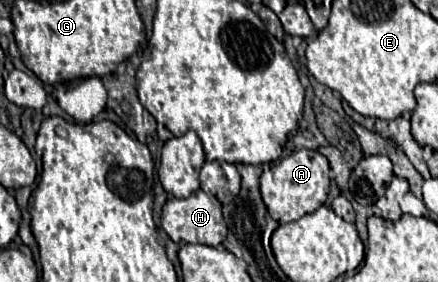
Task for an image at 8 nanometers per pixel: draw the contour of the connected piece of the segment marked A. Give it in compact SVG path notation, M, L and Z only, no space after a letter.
M299 149L283 159L269 163L261 175L261 197L269 215L279 223L295 221L307 213L317 211L329 197L329 161L313 149Z

